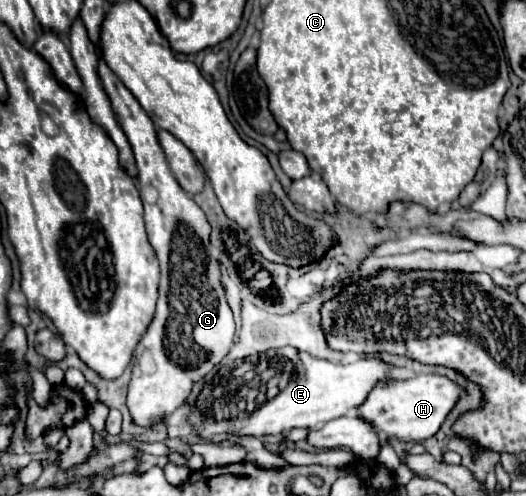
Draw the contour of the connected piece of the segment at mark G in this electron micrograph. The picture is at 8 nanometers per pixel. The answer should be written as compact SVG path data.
M99 60L99 76L103 80L103 88L111 98L113 110L119 118L119 124L123 132L129 138L129 144L133 146L135 162L139 168L139 194L145 208L145 226L147 226L147 240L153 246L159 264L161 264L161 284L159 284L159 302L157 312L147 328L147 334L141 338L135 350L135 364L133 374L129 380L129 392L127 392L127 406L131 412L131 418L137 426L155 426L159 422L169 422L171 414L177 412L187 404L187 398L193 390L193 386L203 380L207 374L211 374L219 362L229 354L233 346L233 334L235 334L235 320L233 312L225 298L225 288L221 284L221 270L219 264L207 254L209 248L209 234L211 226L205 218L205 212L189 198L189 194L177 184L163 148L159 146L155 126L151 118L145 114L145 110L135 102L133 94L115 78L111 68L105 64L105 60Z

